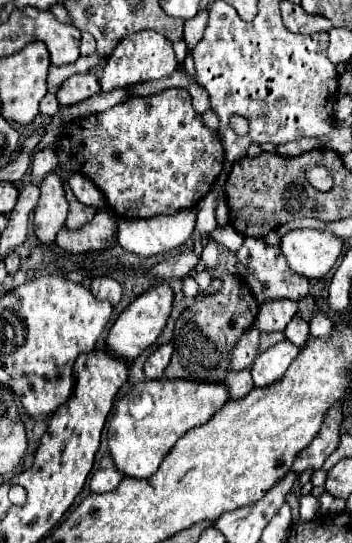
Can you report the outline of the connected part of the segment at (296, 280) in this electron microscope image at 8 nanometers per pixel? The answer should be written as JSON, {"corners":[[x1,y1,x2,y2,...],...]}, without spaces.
{"corners":[[244,239,244,245,238,251,238,261,242,265,246,265,248,271,252,271,248,285,250,285,250,289,252,289,252,293,258,301,262,301,262,299,292,299,292,301,298,301,298,299,308,295,308,279,304,275,294,273,286,265,280,249,278,247,266,247,266,243,262,239]]}

